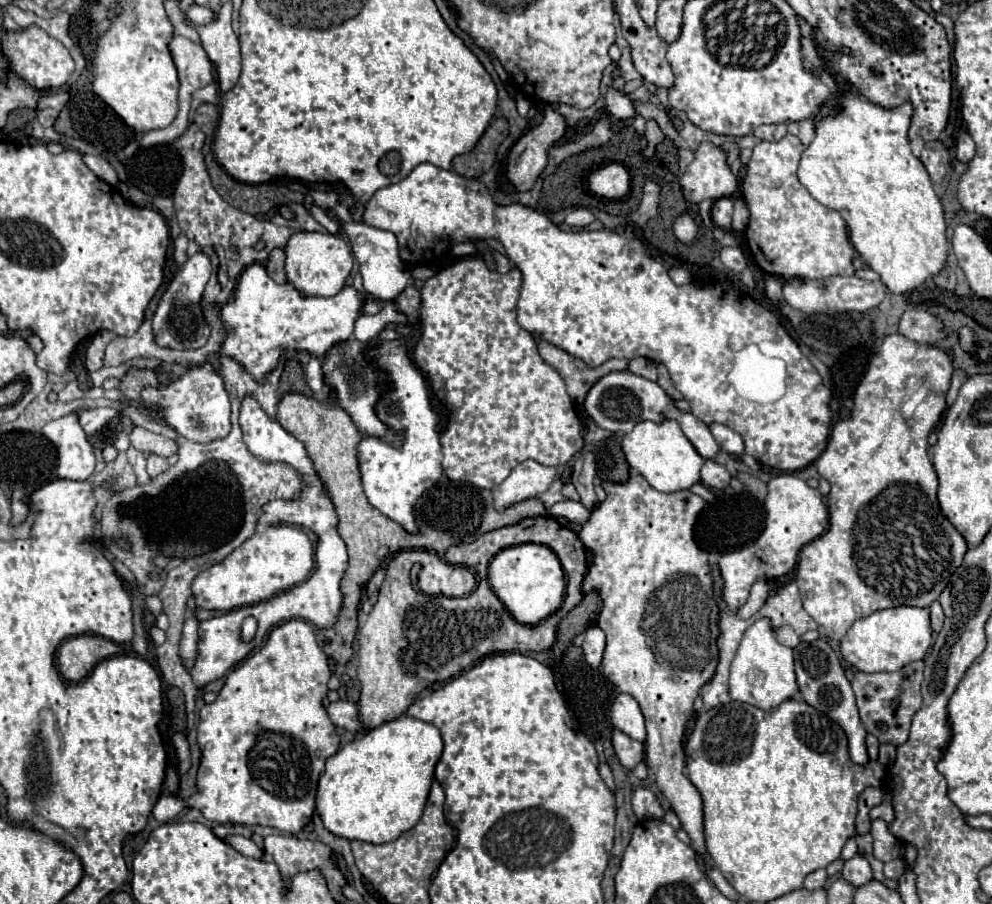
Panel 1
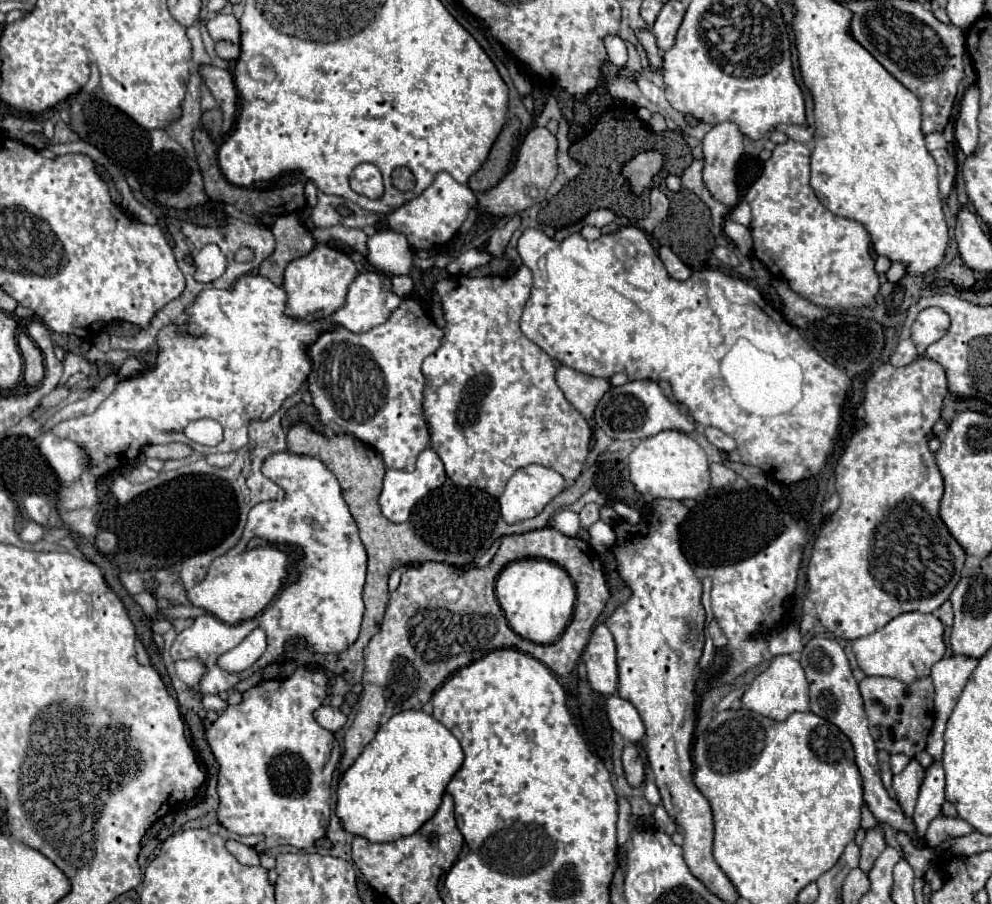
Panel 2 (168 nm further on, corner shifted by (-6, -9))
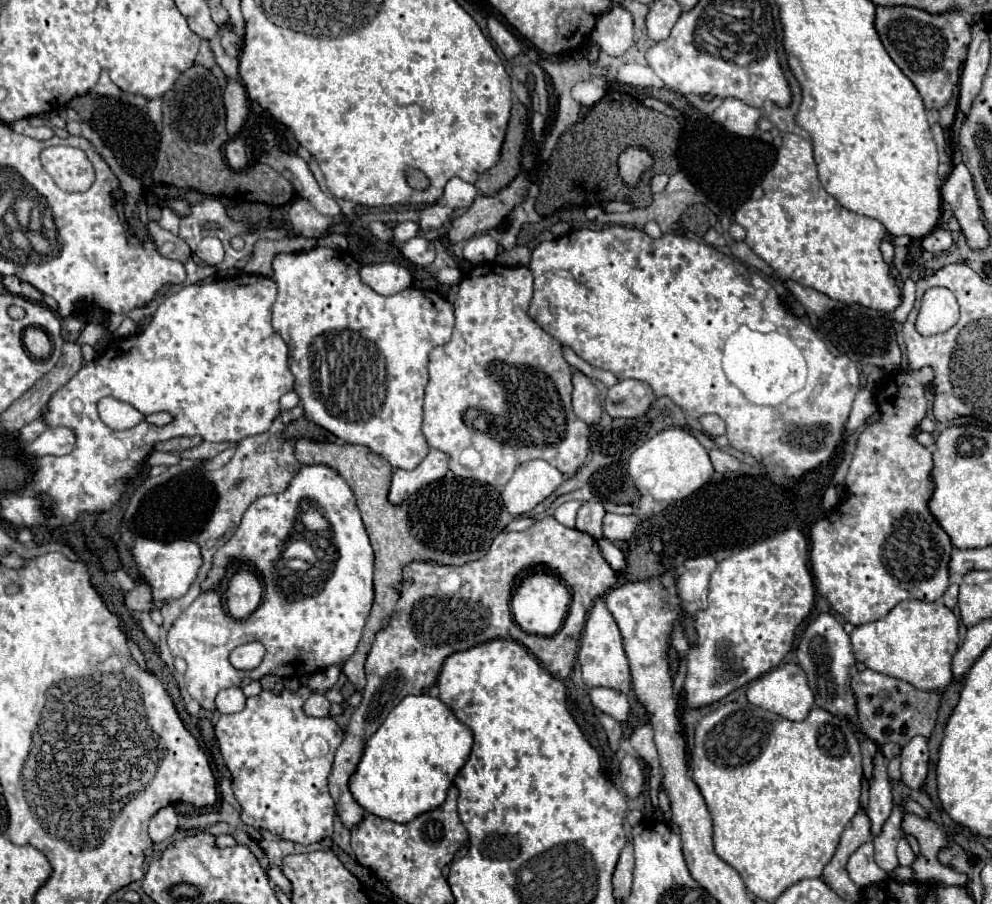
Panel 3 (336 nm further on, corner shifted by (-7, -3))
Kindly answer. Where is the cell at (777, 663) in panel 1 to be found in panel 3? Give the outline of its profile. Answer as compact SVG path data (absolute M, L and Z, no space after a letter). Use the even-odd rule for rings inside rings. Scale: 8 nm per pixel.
M796 663L780 665L780 667L772 669L772 671L768 671L766 675L758 677L756 681L750 683L746 695L748 695L748 701L752 705L768 709L768 711L772 711L776 715L782 715L784 719L790 719L790 721L804 721L806 715L810 713L810 709L814 707L814 693L808 687L806 673Z

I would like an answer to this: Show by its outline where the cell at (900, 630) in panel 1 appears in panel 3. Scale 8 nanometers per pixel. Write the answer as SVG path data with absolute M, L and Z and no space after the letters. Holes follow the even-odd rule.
M906 599L900 601L886 617L872 621L872 623L864 623L860 627L856 627L850 635L852 645L854 645L854 655L858 661L862 661L868 669L884 673L888 677L896 677L902 679L910 685L914 685L920 691L934 691L934 693L942 693L952 677L952 657L958 651L958 643L960 643L960 635L958 635L958 617L944 605L944 603L926 603L920 599Z

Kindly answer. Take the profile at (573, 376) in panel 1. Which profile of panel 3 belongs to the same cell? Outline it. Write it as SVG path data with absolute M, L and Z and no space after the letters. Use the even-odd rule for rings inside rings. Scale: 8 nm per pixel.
M574 373L574 393L572 393L572 407L578 419L582 419L588 425L600 423L602 417L602 403L596 385L584 375Z

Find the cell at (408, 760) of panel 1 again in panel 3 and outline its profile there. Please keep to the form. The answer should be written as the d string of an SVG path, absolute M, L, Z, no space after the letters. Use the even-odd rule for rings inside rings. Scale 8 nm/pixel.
M428 693L406 695L368 739L362 761L350 781L352 797L368 813L408 823L444 803L456 773L470 757L472 741L472 729L438 697Z

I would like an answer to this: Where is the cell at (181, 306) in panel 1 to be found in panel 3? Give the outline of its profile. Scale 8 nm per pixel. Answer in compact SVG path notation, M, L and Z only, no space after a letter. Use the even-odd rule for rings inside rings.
M204 237L194 253L198 255L198 259L204 259L206 265L218 265L224 259L224 247L218 237Z

